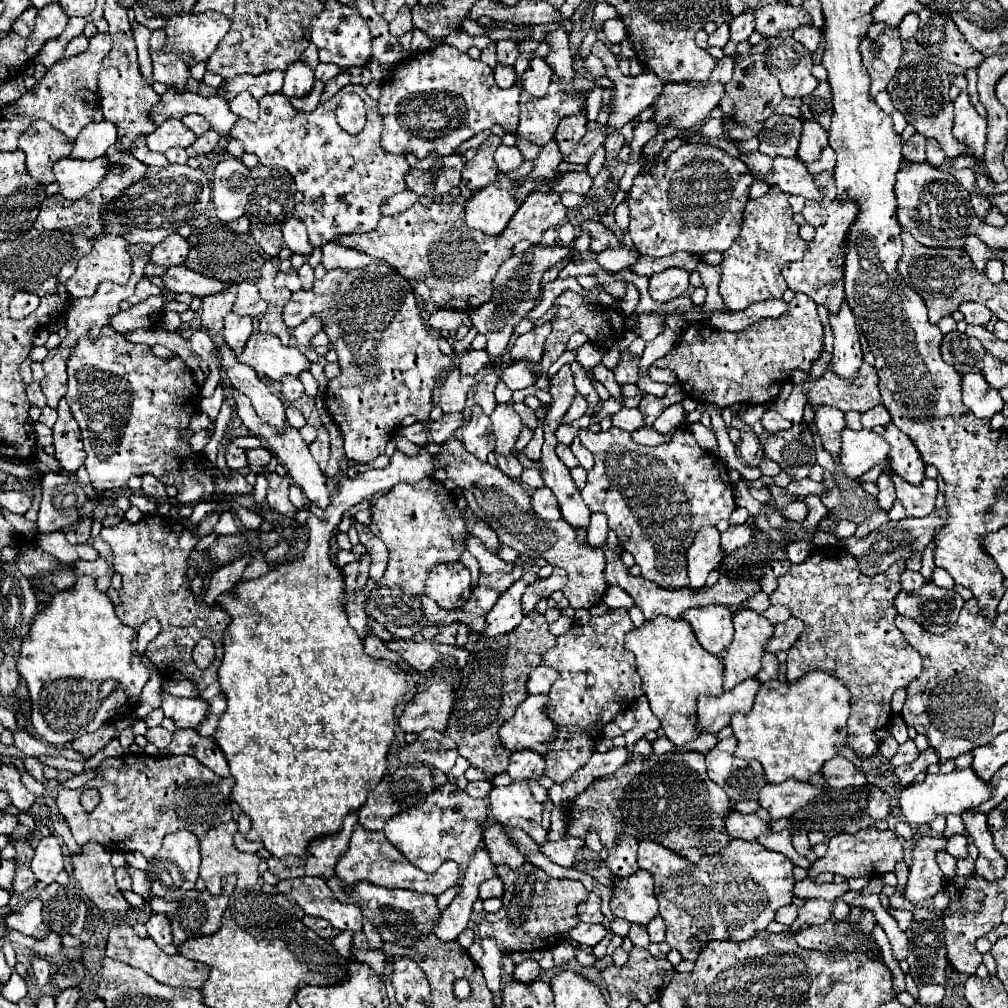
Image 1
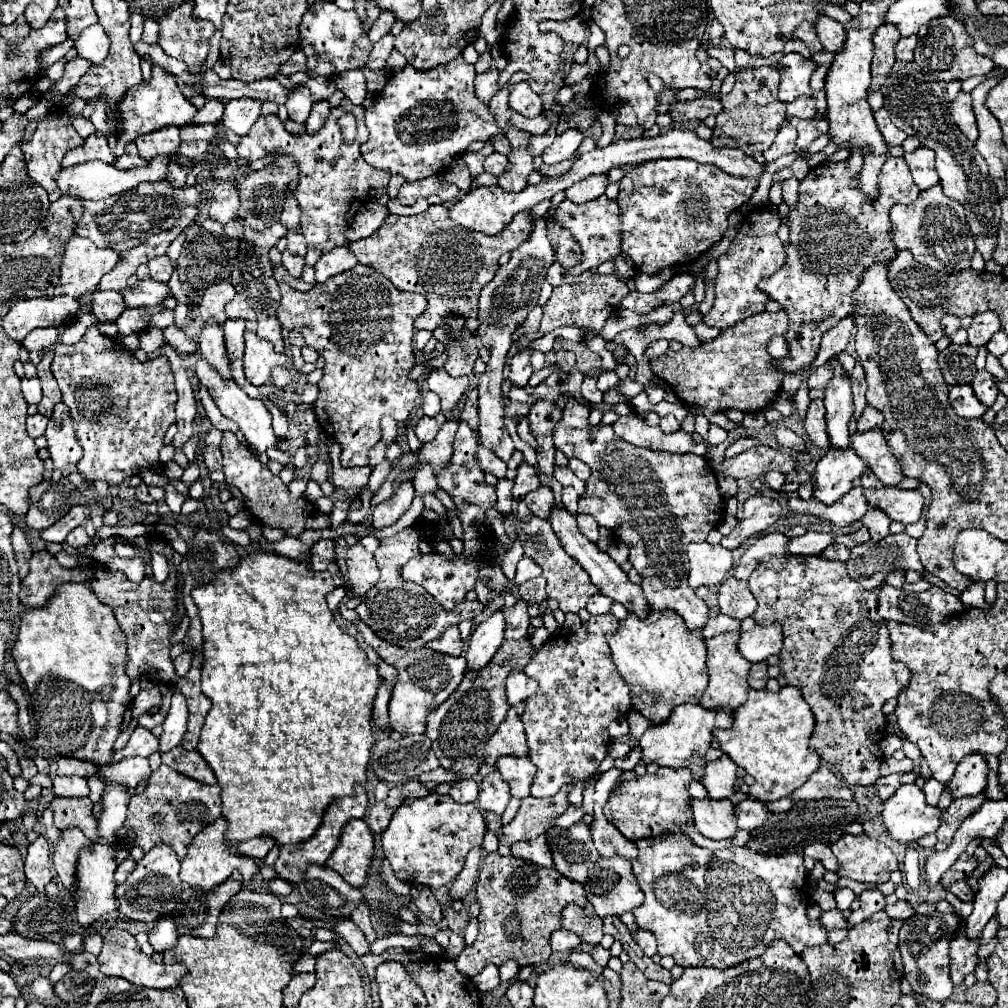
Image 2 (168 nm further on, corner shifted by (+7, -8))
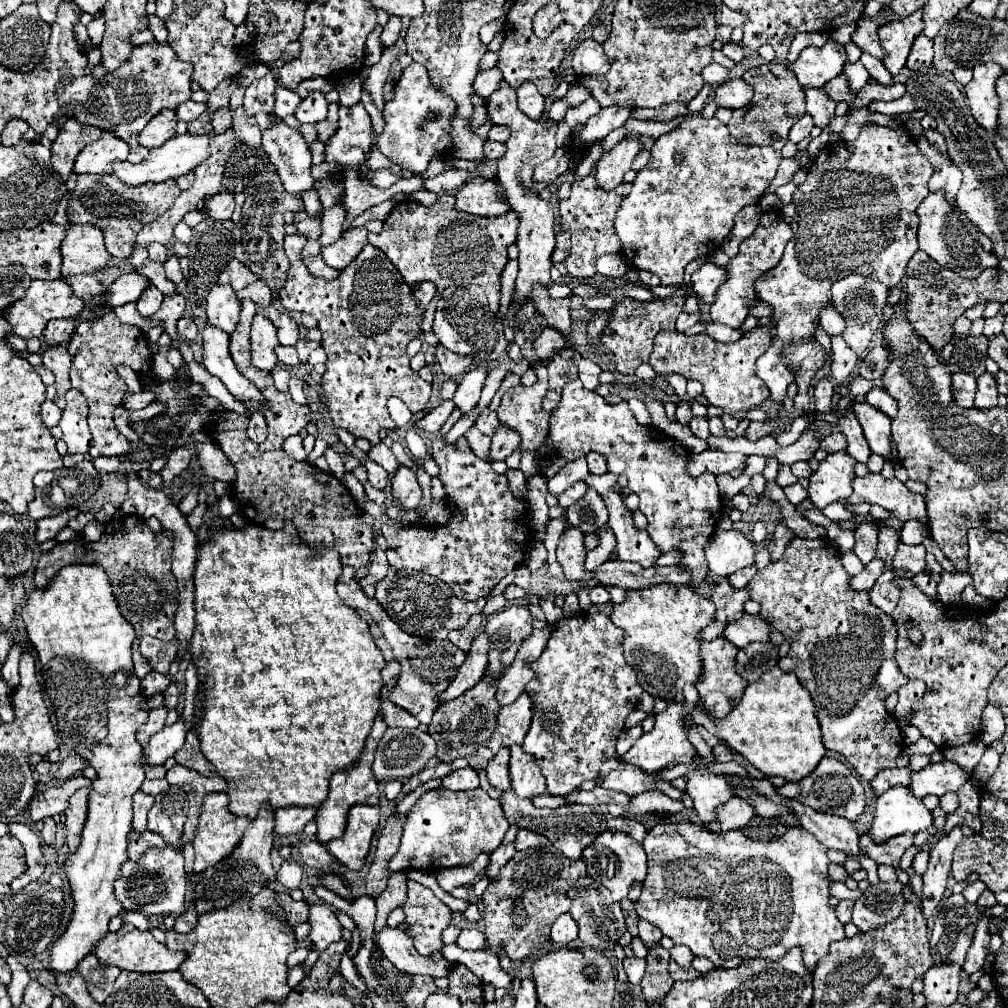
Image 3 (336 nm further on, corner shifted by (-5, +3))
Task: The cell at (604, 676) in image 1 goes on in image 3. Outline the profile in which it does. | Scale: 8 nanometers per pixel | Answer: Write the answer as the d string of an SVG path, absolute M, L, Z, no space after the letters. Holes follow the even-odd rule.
M612 602L594 604L588 612L558 620L550 632L544 652L530 666L536 676L526 684L526 692L534 704L534 714L522 748L536 758L552 796L570 794L580 788L582 782L596 780L600 766L616 756L616 738L624 730L626 716L638 706L644 692L636 680L636 672L622 656L622 632L610 620L612 608Z

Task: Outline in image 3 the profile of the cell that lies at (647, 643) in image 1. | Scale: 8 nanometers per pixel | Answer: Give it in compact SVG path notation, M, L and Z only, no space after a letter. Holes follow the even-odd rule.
M658 584L626 592L624 604L614 604L612 622L624 630L624 658L636 670L640 686L654 698L662 692L680 692L684 684L696 684L702 672L696 634L714 620L712 600L686 584Z

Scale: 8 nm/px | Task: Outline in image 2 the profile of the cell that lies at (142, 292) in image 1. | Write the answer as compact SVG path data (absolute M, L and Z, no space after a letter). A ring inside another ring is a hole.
M102 291L92 293L92 313L98 321L116 321L118 315L126 309L122 293L116 291Z

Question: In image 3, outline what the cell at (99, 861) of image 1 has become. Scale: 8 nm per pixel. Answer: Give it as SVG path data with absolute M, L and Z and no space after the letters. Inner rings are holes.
M80 788L76 790L70 800L68 800L68 808L66 808L66 822L64 822L64 830L66 830L66 844L70 848L70 852L76 852L78 844L80 844L80 832L84 828L84 820L86 820L86 812L88 812L88 790L90 788Z

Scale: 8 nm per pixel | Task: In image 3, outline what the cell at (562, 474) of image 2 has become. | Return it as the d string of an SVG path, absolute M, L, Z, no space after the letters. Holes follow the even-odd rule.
M590 474L586 478L586 484L600 490L602 500L606 502L606 508L610 512L608 524L612 526L618 544L616 544L616 554L620 560L630 560L638 562L640 566L654 566L654 562L662 556L662 552L652 544L652 538L648 536L646 530L638 530L632 522L632 512L624 506L622 498L618 492L612 490L612 486L618 482L614 474Z

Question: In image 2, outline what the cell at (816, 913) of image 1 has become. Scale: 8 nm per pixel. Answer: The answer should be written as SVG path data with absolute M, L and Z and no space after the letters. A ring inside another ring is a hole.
M832 909L832 911L822 911L820 913L820 923L822 923L822 927L826 929L826 931L832 931L832 929L846 929L848 925L846 925L846 919L842 917L842 913L838 911L838 909Z

